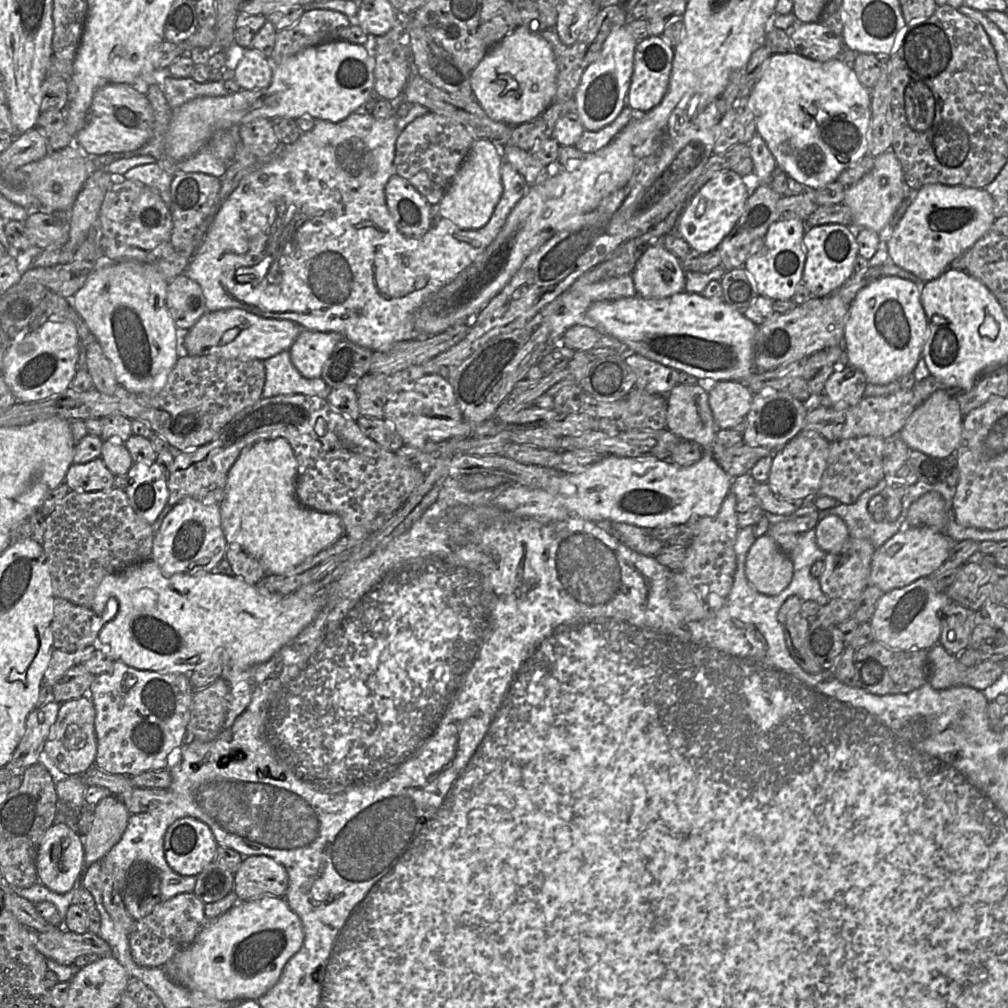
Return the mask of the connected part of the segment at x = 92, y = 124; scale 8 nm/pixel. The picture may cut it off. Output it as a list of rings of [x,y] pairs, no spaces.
[[[106,84],[95,91],[92,104],[86,116],[85,125],[76,134],[73,142],[77,142],[80,145],[79,149],[82,149],[88,155],[135,151],[146,144],[152,136],[153,123],[153,110],[146,95],[138,92],[128,84]]]

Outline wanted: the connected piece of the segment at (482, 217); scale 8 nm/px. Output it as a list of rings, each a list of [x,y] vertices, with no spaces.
[[[476,139],[442,199],[437,206],[433,206],[435,215],[450,220],[463,230],[477,230],[485,226],[503,193],[501,182],[503,162],[497,143],[488,139]]]

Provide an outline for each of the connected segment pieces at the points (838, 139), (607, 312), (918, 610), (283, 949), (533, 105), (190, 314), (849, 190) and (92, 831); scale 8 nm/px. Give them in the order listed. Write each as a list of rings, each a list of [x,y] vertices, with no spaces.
[[[795,52],[772,54],[748,101],[755,117],[756,133],[765,141],[777,166],[806,189],[818,189],[836,181],[844,169],[868,154],[871,91],[860,83],[851,65],[841,58],[819,62]]]
[[[685,291],[662,299],[648,299],[635,295],[633,297],[621,298],[614,301],[603,300],[595,302],[587,309],[585,320],[585,323],[581,325],[593,326],[602,334],[611,335],[617,338],[632,350],[634,352],[633,354],[640,354],[650,360],[674,368],[679,372],[682,371],[695,376],[698,379],[698,384],[701,386],[707,386],[710,383],[716,383],[719,381],[743,381],[755,371],[753,362],[754,342],[758,326],[746,318],[741,311],[723,301],[723,299],[708,299],[701,293],[688,293]]]
[[[929,577],[884,593],[875,605],[869,621],[874,641],[893,650],[929,650],[939,643],[942,611],[951,604],[945,592],[939,592]]]
[[[262,897],[240,902],[219,917],[206,921],[195,940],[178,951],[164,965],[167,978],[177,986],[221,1000],[257,1000],[279,980],[289,960],[303,943],[303,925],[299,916],[283,897]]]
[[[518,26],[495,44],[470,72],[470,85],[487,116],[512,126],[538,118],[554,101],[558,64],[551,45],[539,33]]]
[[[185,274],[169,282],[166,303],[179,330],[189,330],[207,311],[202,288]]]
[[[892,149],[874,159],[872,169],[856,183],[846,187],[841,204],[846,205],[852,215],[853,228],[869,228],[881,232],[890,222],[902,201],[908,196],[901,164]]]
[[[108,796],[94,807],[94,818],[83,837],[84,869],[106,854],[120,841],[131,813],[119,797]]]

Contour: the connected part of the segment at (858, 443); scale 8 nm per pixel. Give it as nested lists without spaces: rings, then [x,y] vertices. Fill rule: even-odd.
[[[862,436],[830,442],[827,465],[816,496],[828,496],[849,505],[866,490],[884,479],[883,461],[886,439]]]

